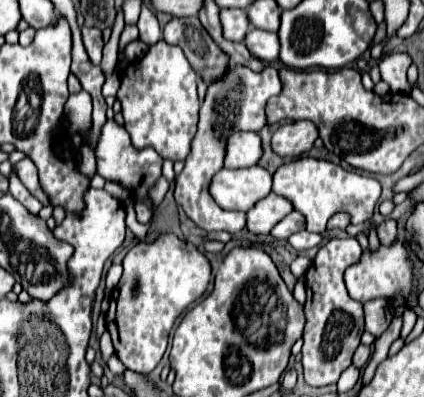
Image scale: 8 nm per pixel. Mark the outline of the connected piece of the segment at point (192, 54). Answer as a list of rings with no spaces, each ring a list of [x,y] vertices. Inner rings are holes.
[[[198,17],[172,19],[164,27],[164,41],[168,45],[178,45],[184,51],[192,69],[204,83],[218,81],[230,69],[228,55],[214,43]]]

